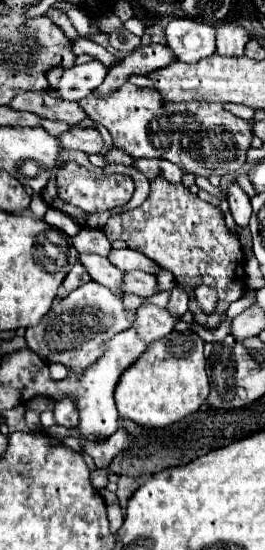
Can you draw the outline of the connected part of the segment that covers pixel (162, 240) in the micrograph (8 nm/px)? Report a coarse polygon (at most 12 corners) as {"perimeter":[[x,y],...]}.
{"perimeter":[[151,181],[141,207],[103,233],[173,271],[217,291],[215,327],[241,299],[245,255],[219,207],[183,183]]}

